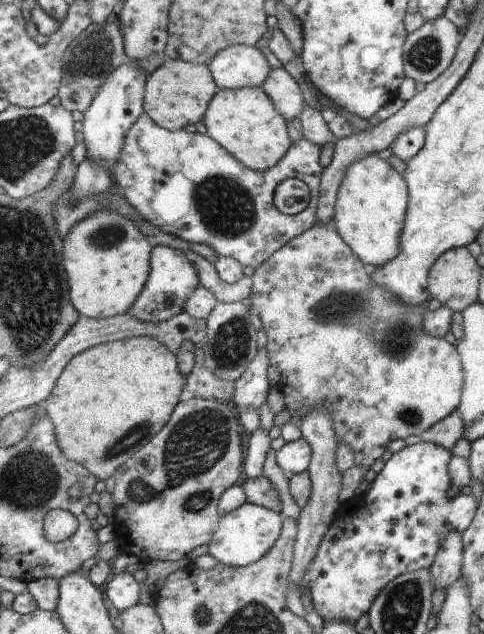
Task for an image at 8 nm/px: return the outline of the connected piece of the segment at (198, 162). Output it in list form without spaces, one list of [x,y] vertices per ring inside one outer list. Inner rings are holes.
[[[144,113],[144,115],[140,117],[140,120],[135,124],[135,127],[131,130],[131,133],[128,133],[123,156],[120,157],[119,163],[115,166],[115,175],[117,176],[116,184],[121,187],[121,193],[134,209],[140,212],[147,221],[153,222],[157,227],[160,227],[168,234],[176,235],[191,243],[206,244],[212,247],[220,257],[235,258],[237,261],[240,261],[240,264],[244,265],[244,267],[250,266],[258,269],[262,265],[265,265],[277,252],[280,252],[286,247],[286,245],[289,245],[293,240],[300,238],[304,233],[312,230],[317,225],[319,221],[319,201],[322,199],[323,174],[325,173],[324,165],[322,165],[322,161],[320,161],[320,159],[322,159],[322,148],[322,146],[317,145],[304,136],[296,142],[293,141],[291,151],[288,153],[287,157],[284,157],[284,160],[282,160],[279,165],[276,165],[273,169],[268,169],[267,171],[257,171],[243,165],[209,134],[202,135],[202,133],[188,133],[186,129],[174,132],[160,126],[148,113]],[[295,178],[309,184],[309,187],[311,188],[311,203],[309,209],[306,209],[303,213],[297,214],[296,216],[288,216],[282,213],[276,206],[276,195],[280,185],[284,183],[284,181]]]

